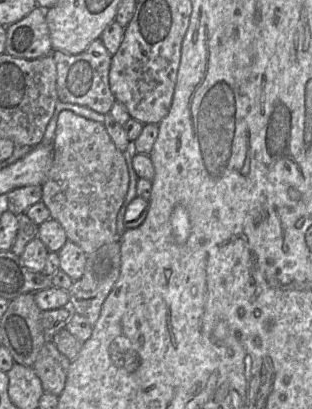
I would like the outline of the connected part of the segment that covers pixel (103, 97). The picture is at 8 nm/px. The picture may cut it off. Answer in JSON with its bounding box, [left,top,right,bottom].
[52,39,115,115]

